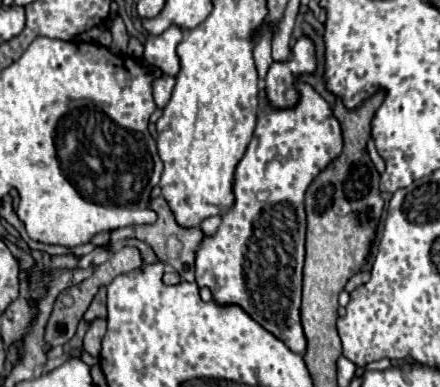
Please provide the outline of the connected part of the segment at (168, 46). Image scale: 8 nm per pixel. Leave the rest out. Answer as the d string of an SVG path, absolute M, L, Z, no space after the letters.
M169 26L163 34L157 34L157 36L149 34L145 42L143 60L147 64L161 68L161 72L167 76L177 76L181 70L181 64L175 48L181 42L181 38L183 38L183 28L179 26Z

